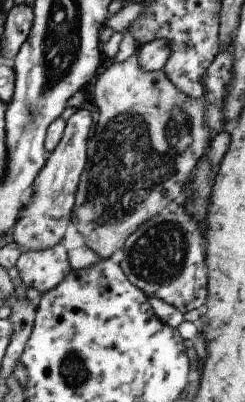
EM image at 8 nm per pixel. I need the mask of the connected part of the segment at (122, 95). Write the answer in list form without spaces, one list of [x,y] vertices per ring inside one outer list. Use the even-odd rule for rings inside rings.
[[[137,46],[135,55],[132,55],[122,63],[111,65],[109,69],[97,76],[93,87],[94,99],[98,107],[98,122],[94,127],[94,136],[90,138],[88,143],[89,161],[87,161],[86,171],[83,172],[80,186],[78,187],[78,200],[76,201],[74,219],[72,222],[76,226],[78,232],[82,235],[85,245],[105,260],[108,260],[115,251],[123,249],[129,236],[133,235],[135,231],[141,228],[146,221],[149,221],[152,217],[158,216],[161,212],[165,211],[165,207],[167,207],[171,201],[180,201],[181,197],[184,195],[185,187],[192,179],[195,169],[198,167],[201,159],[203,159],[204,153],[207,151],[207,148],[210,147],[210,142],[212,141],[212,129],[206,122],[208,101],[206,100],[205,95],[192,98],[181,88],[176,86],[175,82],[167,76],[165,72],[146,72],[139,65],[139,52],[140,46]]]

